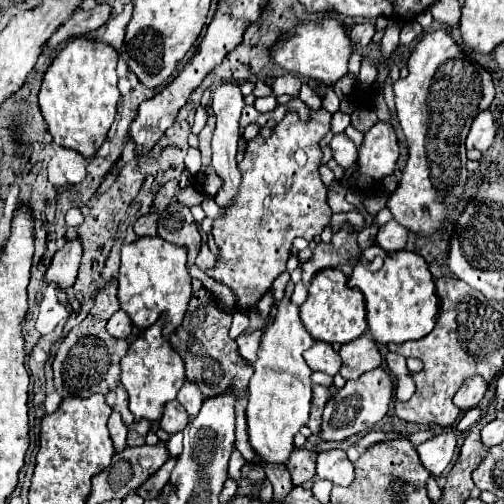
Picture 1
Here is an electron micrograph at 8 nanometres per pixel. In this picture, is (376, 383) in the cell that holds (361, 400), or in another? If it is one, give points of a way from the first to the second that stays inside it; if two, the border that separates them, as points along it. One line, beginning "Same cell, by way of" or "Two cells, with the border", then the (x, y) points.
Same cell, by way of (366, 392)

